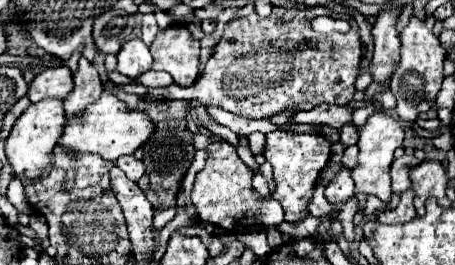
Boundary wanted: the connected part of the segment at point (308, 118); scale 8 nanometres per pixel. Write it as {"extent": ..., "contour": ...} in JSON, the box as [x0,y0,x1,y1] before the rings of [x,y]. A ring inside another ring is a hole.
{"extent":[292,104,354,128],"contour":[[[322,104],[316,106],[308,112],[298,112],[292,118],[298,124],[322,124],[322,126],[332,126],[332,128],[342,128],[344,124],[354,124],[352,122],[352,112],[354,106],[330,106],[330,104]]]}

